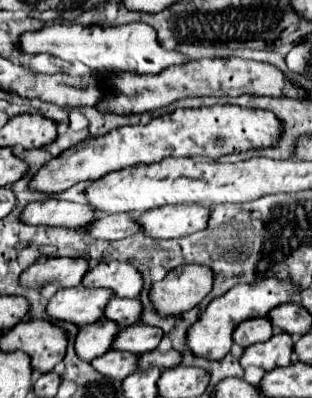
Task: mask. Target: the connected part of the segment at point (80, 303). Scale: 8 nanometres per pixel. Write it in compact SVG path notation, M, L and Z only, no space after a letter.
M83 285L59 289L49 299L45 311L55 321L69 321L83 327L103 317L103 305L111 295L109 289L85 289Z

